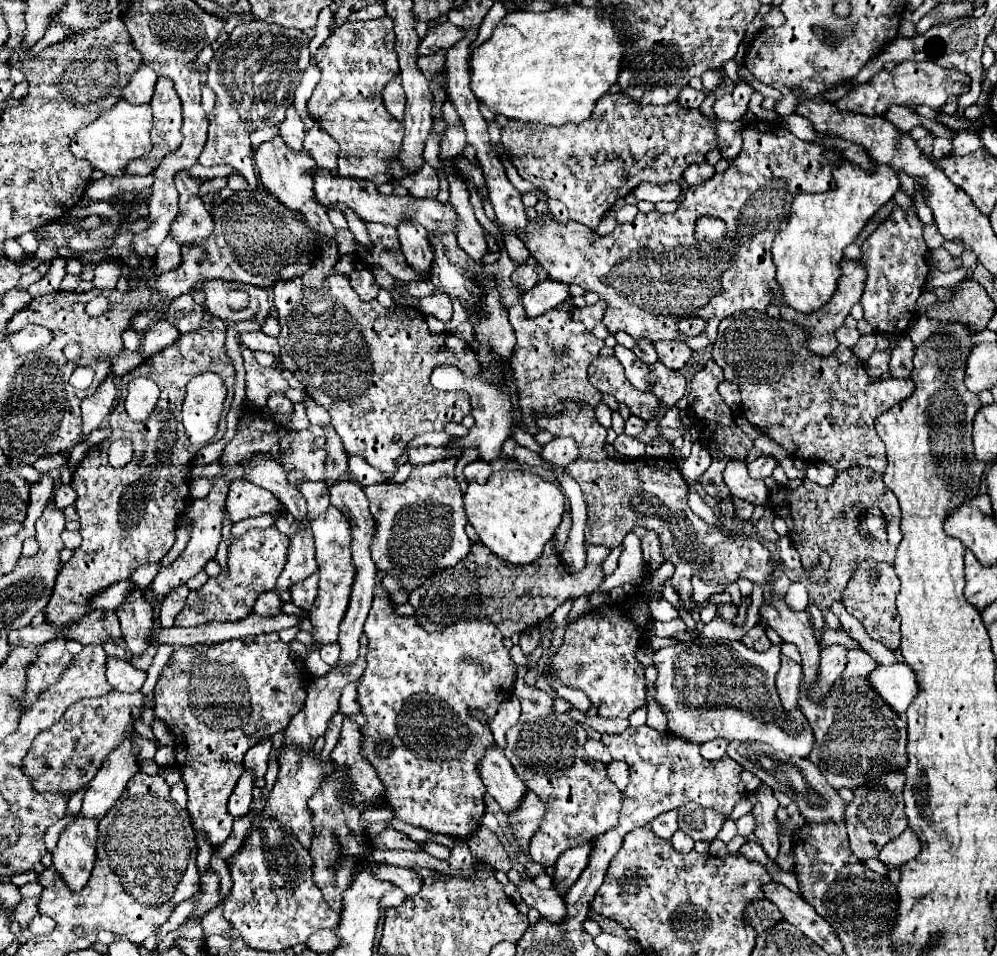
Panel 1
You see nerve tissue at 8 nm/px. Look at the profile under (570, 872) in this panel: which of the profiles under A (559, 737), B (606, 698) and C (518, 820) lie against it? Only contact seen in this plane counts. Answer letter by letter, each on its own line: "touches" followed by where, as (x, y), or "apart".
A: touches (570, 848)
B: apart
C: apart

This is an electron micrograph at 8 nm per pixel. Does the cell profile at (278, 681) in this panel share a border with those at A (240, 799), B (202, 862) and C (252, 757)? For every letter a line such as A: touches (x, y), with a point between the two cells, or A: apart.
A: touches (230, 795)
B: touches (205, 840)
C: touches (252, 747)

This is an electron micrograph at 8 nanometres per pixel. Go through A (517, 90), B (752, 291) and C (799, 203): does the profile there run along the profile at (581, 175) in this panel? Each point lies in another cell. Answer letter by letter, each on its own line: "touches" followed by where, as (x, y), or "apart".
A: touches (561, 124)
B: touches (583, 224)
C: apart

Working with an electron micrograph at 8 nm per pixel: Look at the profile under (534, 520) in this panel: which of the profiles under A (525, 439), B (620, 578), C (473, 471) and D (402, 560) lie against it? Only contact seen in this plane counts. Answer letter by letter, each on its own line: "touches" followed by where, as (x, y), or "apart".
A: apart
B: apart
C: touches (481, 482)
D: touches (463, 508)

